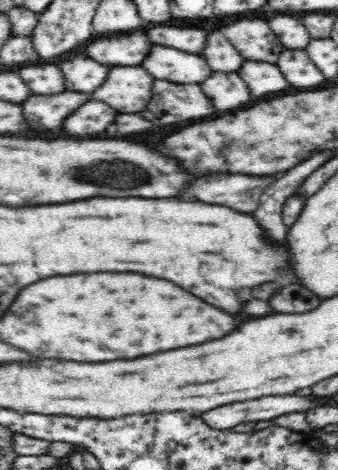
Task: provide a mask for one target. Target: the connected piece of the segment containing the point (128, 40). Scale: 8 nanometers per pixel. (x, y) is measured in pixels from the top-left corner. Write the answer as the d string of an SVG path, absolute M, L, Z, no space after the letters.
M128 34L117 38L102 38L91 42L85 55L108 66L140 66L154 43L144 34Z

